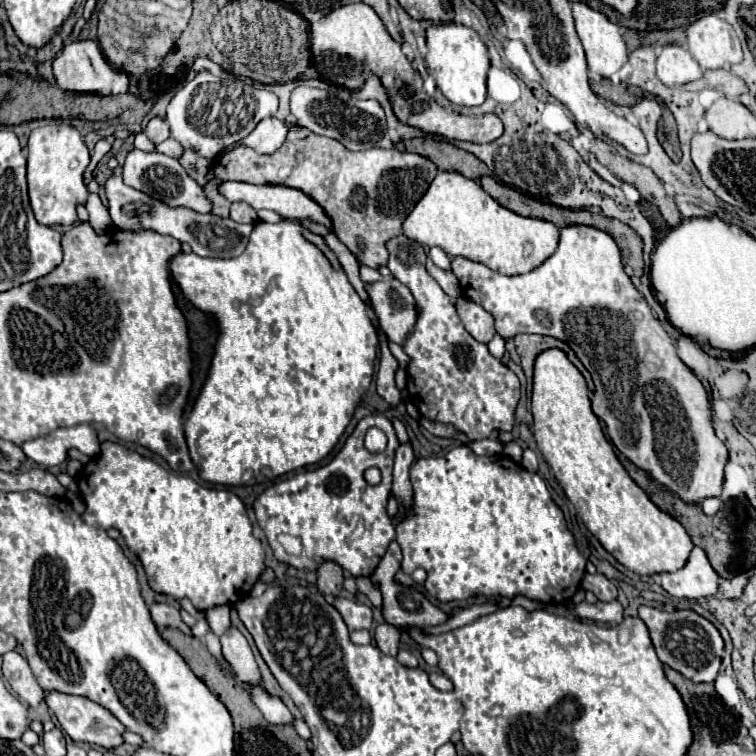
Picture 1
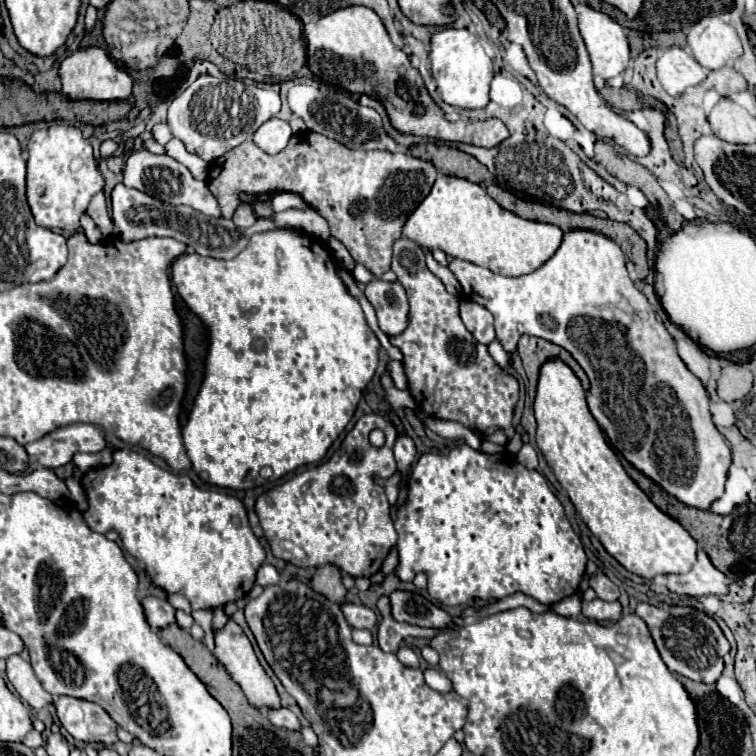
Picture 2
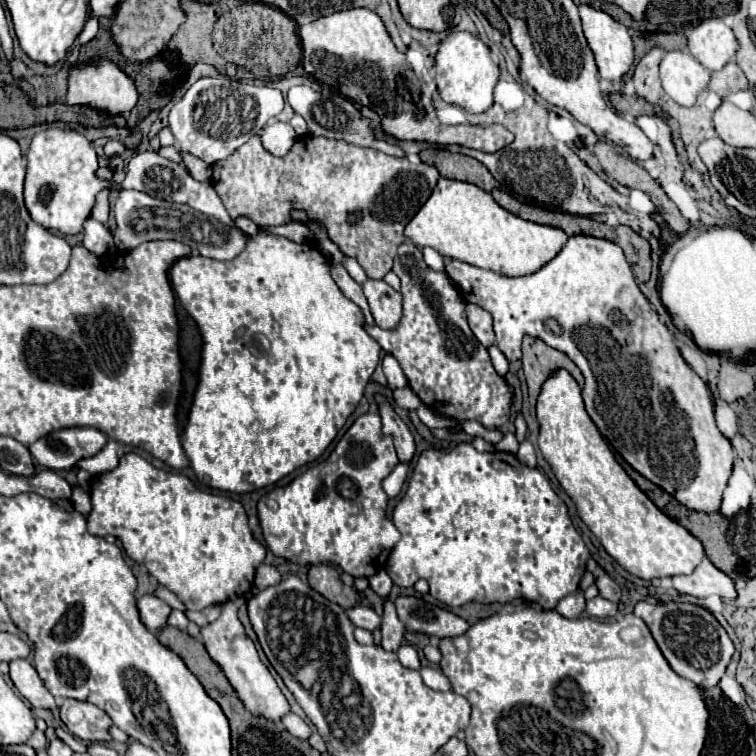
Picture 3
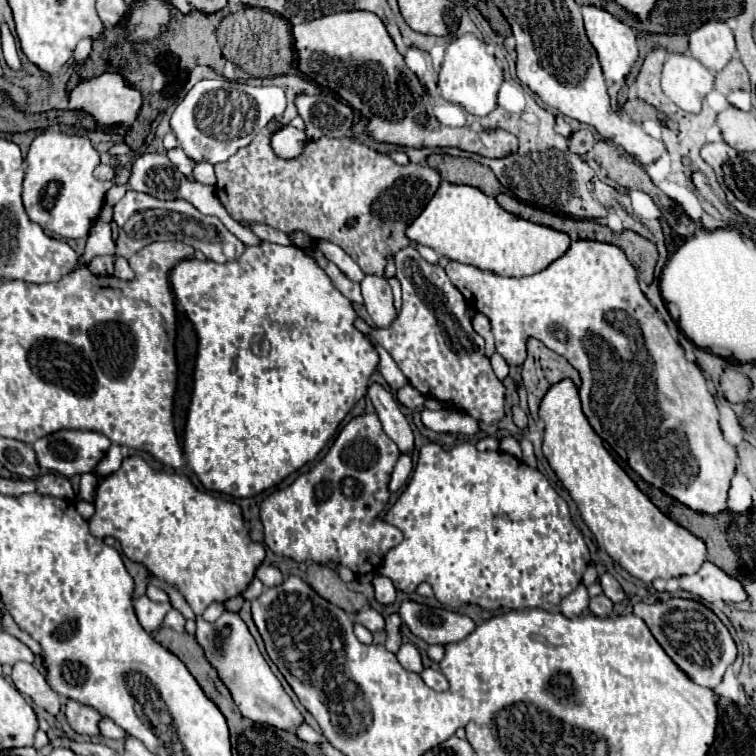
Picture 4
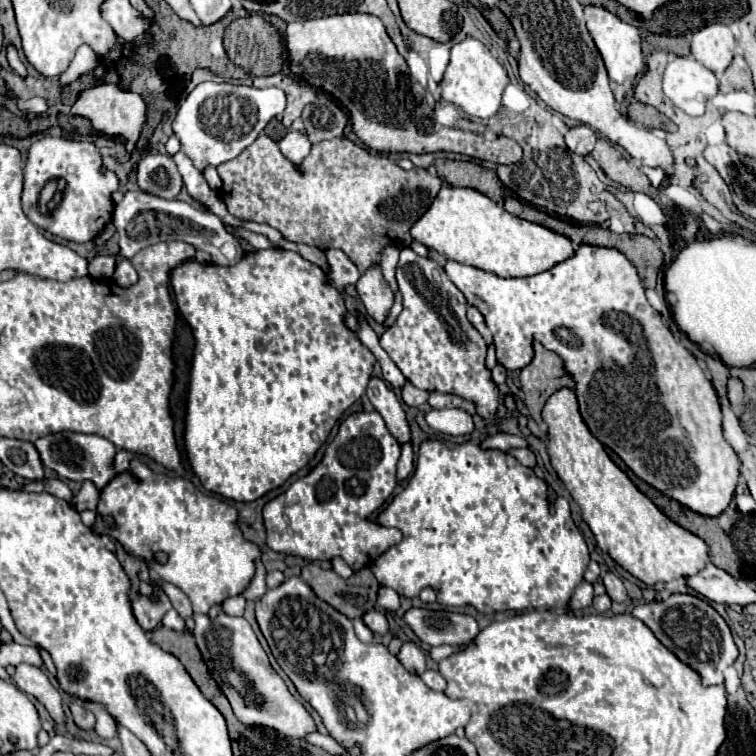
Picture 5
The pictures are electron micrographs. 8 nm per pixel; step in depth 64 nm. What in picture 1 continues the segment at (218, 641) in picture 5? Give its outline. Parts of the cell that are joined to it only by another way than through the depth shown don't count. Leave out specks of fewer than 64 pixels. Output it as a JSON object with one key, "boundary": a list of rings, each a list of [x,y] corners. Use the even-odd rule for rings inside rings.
{"boundary":[[[232,626],[220,636],[220,642],[222,642],[222,656],[230,664],[234,676],[238,676],[238,680],[244,684],[262,686],[264,680],[262,680],[260,668],[254,660],[254,654],[244,634]]]}

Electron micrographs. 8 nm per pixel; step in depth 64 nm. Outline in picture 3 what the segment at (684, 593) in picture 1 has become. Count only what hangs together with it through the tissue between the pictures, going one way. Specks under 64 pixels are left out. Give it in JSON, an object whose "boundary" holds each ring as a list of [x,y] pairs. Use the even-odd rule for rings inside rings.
{"boundary":[[[708,558],[700,562],[700,566],[690,576],[674,576],[674,588],[680,594],[690,594],[696,598],[708,598],[712,594],[720,598],[736,598],[736,586],[730,576],[718,570]]]}

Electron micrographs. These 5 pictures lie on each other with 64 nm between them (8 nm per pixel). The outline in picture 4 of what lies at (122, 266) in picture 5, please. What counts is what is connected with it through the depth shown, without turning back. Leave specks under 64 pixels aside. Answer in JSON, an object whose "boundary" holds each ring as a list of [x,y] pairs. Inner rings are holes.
{"boundary":[[[118,258],[114,264],[114,276],[122,280],[134,280],[134,272],[130,268],[128,260],[126,258]]]}

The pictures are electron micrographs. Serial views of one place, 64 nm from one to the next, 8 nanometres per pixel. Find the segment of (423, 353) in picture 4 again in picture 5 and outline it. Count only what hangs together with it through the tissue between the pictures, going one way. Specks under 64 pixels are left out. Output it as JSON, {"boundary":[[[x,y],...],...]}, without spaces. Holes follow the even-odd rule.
{"boundary":[[[410,248],[400,252],[396,280],[404,308],[396,324],[382,334],[380,346],[414,386],[472,400],[482,418],[492,418],[498,408],[498,388],[484,366],[486,342],[466,318],[468,304],[464,294],[448,280],[438,262],[422,258]]]}

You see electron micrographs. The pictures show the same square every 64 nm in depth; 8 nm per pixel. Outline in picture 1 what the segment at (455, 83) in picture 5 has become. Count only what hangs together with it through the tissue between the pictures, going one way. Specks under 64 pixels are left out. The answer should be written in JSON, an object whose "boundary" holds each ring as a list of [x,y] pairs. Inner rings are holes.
{"boundary":[[[438,24],[426,30],[426,62],[444,98],[460,106],[480,106],[486,100],[486,76],[490,70],[488,48],[476,30],[462,24]]]}

